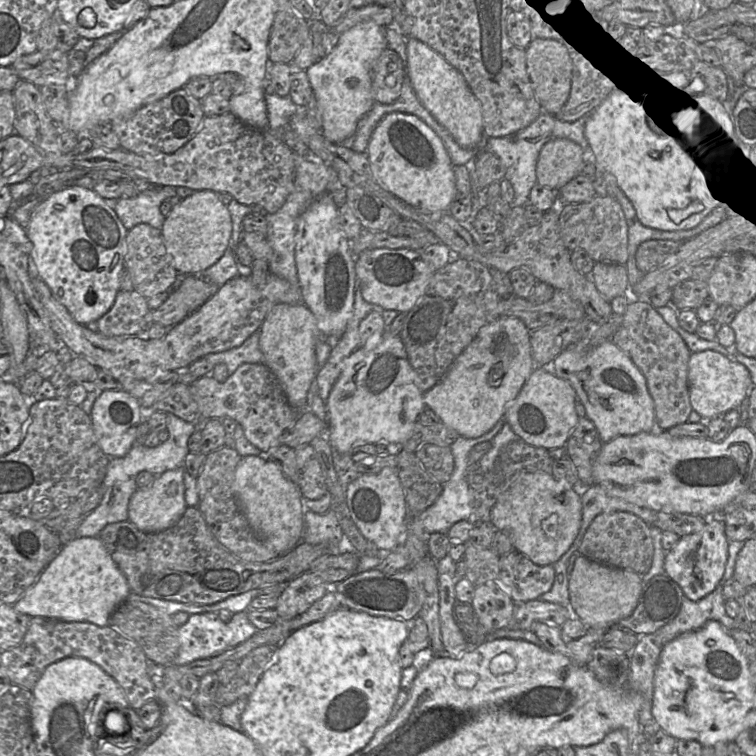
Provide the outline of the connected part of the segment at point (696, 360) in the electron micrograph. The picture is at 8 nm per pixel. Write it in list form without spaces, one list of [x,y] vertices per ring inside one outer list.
[[[714,350],[691,354],[688,367],[688,385],[692,409],[699,413],[703,419],[723,417],[726,412],[738,409],[749,397],[749,392],[754,387],[750,373],[743,364]]]

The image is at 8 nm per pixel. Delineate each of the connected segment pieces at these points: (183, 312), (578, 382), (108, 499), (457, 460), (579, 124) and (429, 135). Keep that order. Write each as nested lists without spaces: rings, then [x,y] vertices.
[[[186,276],[160,307],[146,314],[146,331],[153,324],[166,328],[175,326],[200,308],[220,287],[201,277]]]
[[[582,337],[562,351],[553,363],[554,374],[573,386],[603,443],[617,436],[656,430],[655,405],[646,378],[612,340],[591,346],[589,338]]]
[[[166,413],[166,429],[169,436],[165,442],[158,446],[148,448],[141,444],[134,444],[124,457],[109,459],[106,475],[102,482],[104,492],[102,500],[77,528],[76,535],[78,537],[98,537],[101,530],[108,524],[128,520],[128,505],[131,496],[137,490],[135,481],[140,472],[146,471],[160,476],[169,470],[183,469],[185,457],[189,454],[187,442],[196,431],[197,426],[178,418],[172,413]]]
[[[505,417],[500,419],[496,425],[486,434],[478,438],[459,437],[451,446],[451,451],[454,457],[454,471],[450,479],[442,484],[442,491],[436,501],[429,506],[425,511],[418,514],[418,518],[424,528],[424,531],[431,533],[446,534],[448,530],[457,522],[465,520],[471,523],[479,522],[476,517],[475,509],[473,508],[473,491],[470,490],[467,483],[467,467],[468,456],[472,448],[480,443],[491,441],[503,428]]]
[[[542,112],[526,128],[503,137],[486,138],[482,148],[494,153],[505,165],[506,175],[514,188],[514,200],[512,206],[523,206],[529,200],[532,187],[537,183],[536,167],[539,153],[542,147],[549,141],[556,138],[567,138],[579,144],[586,152],[588,160],[591,160],[591,149],[585,137],[585,123],[588,115],[581,117],[574,122],[565,122],[556,116]]]
[[[392,112],[375,127],[366,150],[377,181],[403,202],[428,212],[446,212],[456,198],[454,166],[440,137],[413,114]]]

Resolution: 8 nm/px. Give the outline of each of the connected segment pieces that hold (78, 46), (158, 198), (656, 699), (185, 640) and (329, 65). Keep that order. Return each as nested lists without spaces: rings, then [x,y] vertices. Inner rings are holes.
[[[126,29],[97,39],[79,38],[74,47],[67,52],[69,76],[78,77],[99,56],[108,51],[125,33]]]
[[[153,185],[133,198],[119,198],[114,211],[128,231],[141,223],[161,230],[165,216],[159,207],[174,195],[177,195],[176,187]]]
[[[708,621],[703,627],[698,630],[685,633],[674,640],[667,643],[659,656],[656,670],[654,673],[654,691],[652,697],[652,717],[667,734],[671,735],[676,740],[694,740],[704,746],[713,746],[717,743],[729,743],[735,741],[740,731],[742,730],[744,720],[750,710],[753,709],[753,690],[750,681],[750,672],[748,661],[739,650],[734,639],[728,631],[717,621]]]
[[[247,611],[235,613],[227,623],[221,621],[215,612],[192,614],[187,622],[178,628],[179,649],[171,664],[185,665],[195,660],[216,656],[245,642],[257,631],[249,621]]]
[[[373,21],[360,22],[339,35],[332,51],[305,70],[322,116],[323,136],[341,144],[354,136],[360,120],[375,103],[371,70],[380,54],[388,48],[386,27]]]

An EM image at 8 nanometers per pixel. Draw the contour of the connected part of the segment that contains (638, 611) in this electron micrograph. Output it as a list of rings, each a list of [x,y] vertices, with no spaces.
[[[659,574],[643,583],[633,613],[611,628],[622,628],[644,636],[656,632],[678,614],[683,591],[669,576]]]

